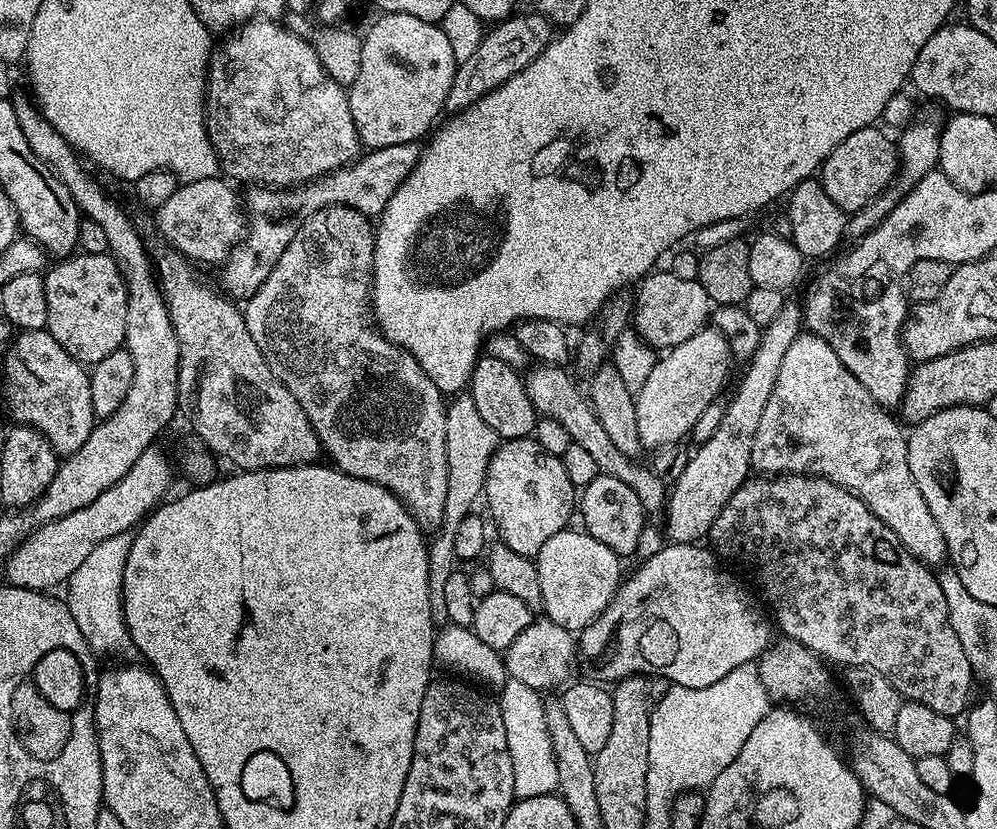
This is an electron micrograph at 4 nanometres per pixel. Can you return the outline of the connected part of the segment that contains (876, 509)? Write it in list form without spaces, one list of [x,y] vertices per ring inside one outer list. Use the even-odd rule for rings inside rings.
[[[801,331],[794,342],[790,342],[786,358],[782,358],[778,382],[774,382],[770,402],[766,402],[766,410],[762,410],[762,422],[758,422],[752,467],[760,474],[821,476],[840,488],[849,488],[866,502],[866,506],[870,506],[875,516],[890,526],[890,530],[894,530],[894,534],[898,534],[910,554],[929,566],[945,563],[948,547],[942,530],[938,530],[938,522],[934,522],[934,514],[930,514],[930,506],[926,506],[926,498],[922,498],[922,490],[918,490],[918,482],[914,482],[914,474],[910,474],[908,441],[901,421],[889,409],[880,406],[870,390],[866,390],[866,386],[842,366],[842,358],[830,350],[830,344],[813,332]]]

